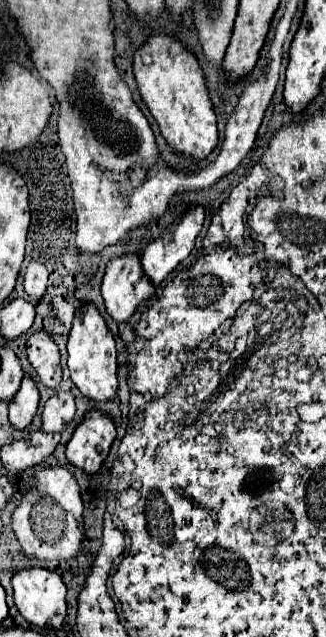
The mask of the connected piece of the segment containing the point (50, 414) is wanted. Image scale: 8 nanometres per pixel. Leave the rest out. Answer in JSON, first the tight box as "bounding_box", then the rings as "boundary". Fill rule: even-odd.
{"bounding_box":[43,393,75,433],"boundary":[[[55,393],[43,407],[43,431],[61,433],[75,415],[75,401],[71,393]]]}

